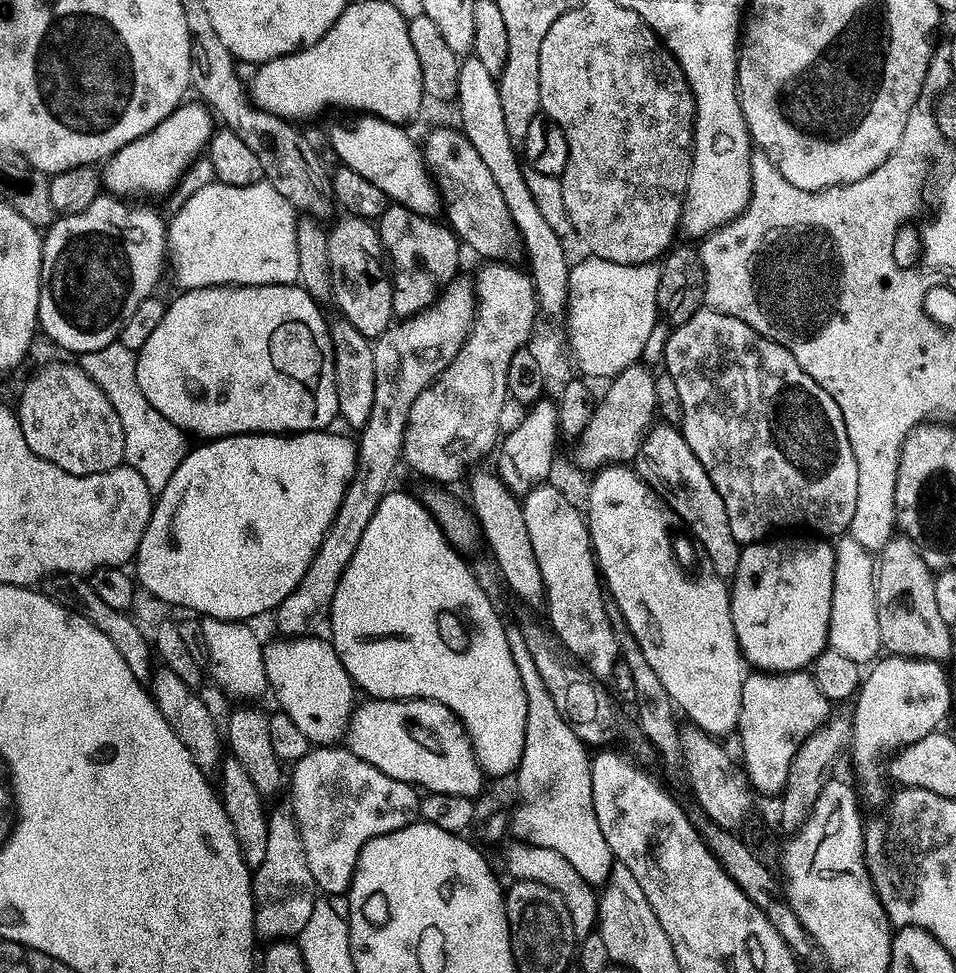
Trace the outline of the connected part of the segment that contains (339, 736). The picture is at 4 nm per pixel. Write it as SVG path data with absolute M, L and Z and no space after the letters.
M315 635L302 636L296 639L276 638L273 644L265 643L264 665L266 666L266 678L271 695L276 695L279 711L286 713L302 730L312 746L332 746L345 739L348 730L348 720L352 716L354 699L354 685L348 671L342 666L336 649L327 639L316 640Z

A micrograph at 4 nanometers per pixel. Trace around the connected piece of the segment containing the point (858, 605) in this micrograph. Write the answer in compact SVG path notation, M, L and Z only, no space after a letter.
M848 534L837 539L836 565L834 566L834 594L830 606L830 626L828 642L831 651L850 658L858 665L864 666L875 661L881 655L880 627L876 609L876 569L877 561L873 553L866 550Z

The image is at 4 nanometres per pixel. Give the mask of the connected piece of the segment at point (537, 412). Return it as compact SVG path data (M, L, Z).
M541 398L520 420L520 425L501 439L498 444L500 457L496 460L494 472L517 498L523 498L549 479L552 459L556 456L556 431L560 428L562 412L551 399Z

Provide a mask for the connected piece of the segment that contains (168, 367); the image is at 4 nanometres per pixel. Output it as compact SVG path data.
M219 284L179 294L167 301L162 322L136 353L138 386L162 418L170 418L185 434L204 436L200 438L315 432L337 419L340 407L330 324L305 288L296 284Z

